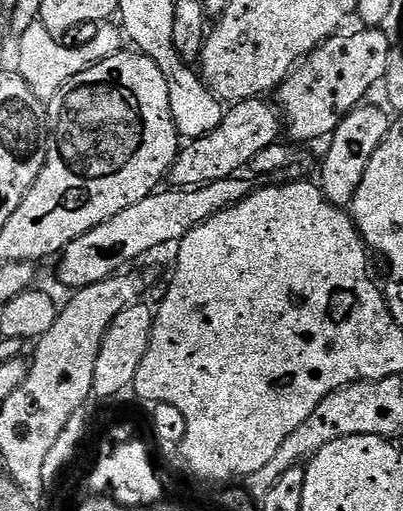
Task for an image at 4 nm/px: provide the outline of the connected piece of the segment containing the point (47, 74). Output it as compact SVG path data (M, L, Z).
M42 21L35 22L29 26L29 29L26 29L23 36L17 39L17 45L19 45L17 74L29 85L29 89L33 89L33 93L39 100L52 99L57 93L57 89L61 89L61 85L65 85L65 81L77 77L77 73L81 73L86 67L98 63L100 59L120 54L122 47L119 46L125 43L124 36L118 26L107 26L111 25L103 25L96 30L100 31L96 33L92 43L87 43L84 47L66 47L63 41L50 35Z

